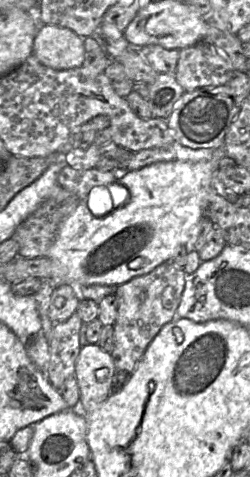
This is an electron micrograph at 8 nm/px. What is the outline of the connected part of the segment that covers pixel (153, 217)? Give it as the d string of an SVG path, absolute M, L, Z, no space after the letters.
M213 158L200 162L166 161L146 166L137 171L119 172L118 184L126 187L128 200L103 217L94 216L88 208L88 198L79 201L74 212L60 225L57 239L48 251L52 261L50 277L41 279L41 287L34 295L42 322L42 332L49 339L57 323L50 312L53 291L61 285L76 288L90 285L120 286L131 279L152 272L168 262L184 246L194 244L199 235L199 226L205 216L205 199L209 194L212 178L218 167L230 162Z

